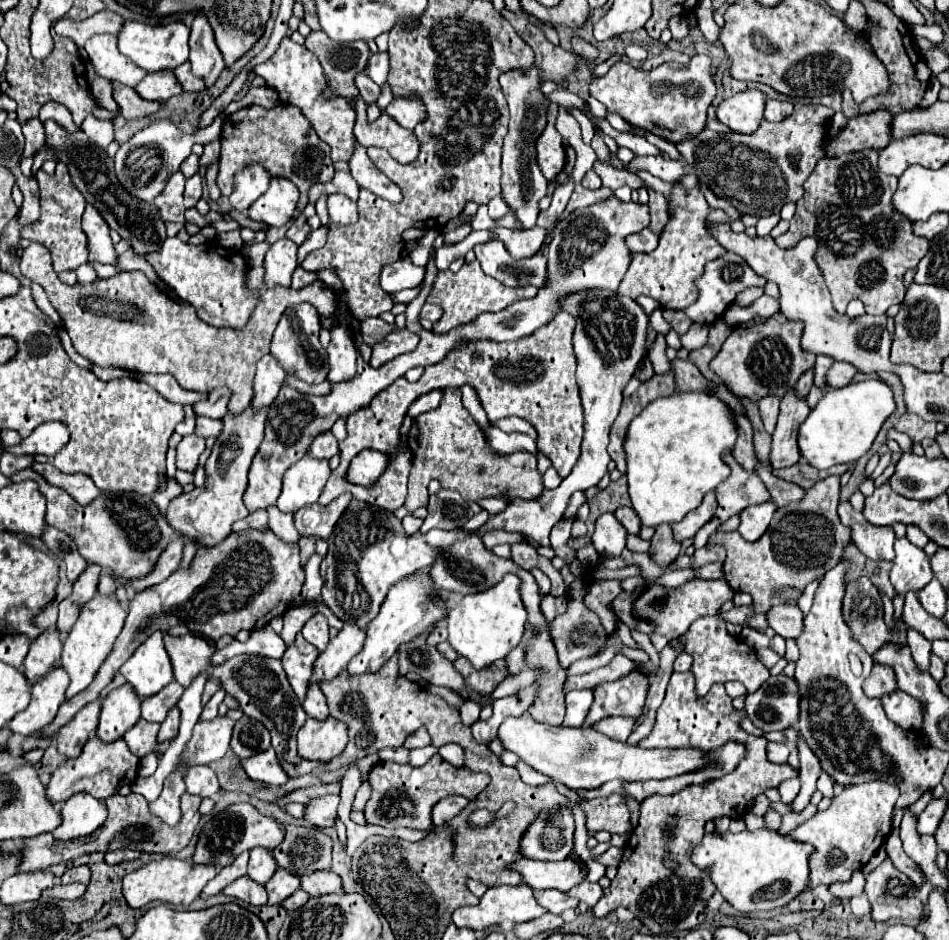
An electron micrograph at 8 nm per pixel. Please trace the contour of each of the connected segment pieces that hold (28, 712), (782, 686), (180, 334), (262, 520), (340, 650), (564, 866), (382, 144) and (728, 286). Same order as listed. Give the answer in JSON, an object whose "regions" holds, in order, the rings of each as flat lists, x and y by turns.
{"regions":[[[56,668,46,678,36,682,30,688,32,698,28,708,8,724,10,732,22,736,32,736,36,732,42,732,42,728,54,720,60,704,66,700,64,696,66,688,68,688,68,674,62,668]],[[784,674,770,676,764,688,758,688,744,698,746,716,762,732,786,730,796,724,800,694,794,678]],[[40,244,24,248,22,276,38,282,46,290,48,300,60,314,62,326,66,328,76,352,92,364,142,374,172,374,184,390,204,394,214,388,228,386,232,390,228,412,234,416,248,408,256,362,270,352,274,328,286,306,310,302,324,318,332,318,336,312,334,290,324,282,314,282,302,290,264,288,263,267,248,266,246,270,246,288,256,292,258,304,246,326,238,330,214,328,200,322,192,306,180,306,174,302,166,291,158,290,144,272,120,272,108,280,66,286,54,272,49,250]],[[266,510,264,512,252,512,244,520,238,520,232,526,234,532,244,532,244,530,260,530,260,532,264,532,268,528,270,526,268,526,268,512]],[[344,624,338,636,332,638,328,648,320,652,320,656,316,658,308,684,320,684,324,680,336,678,344,670,344,664,348,664,348,660,352,660,352,656,356,656,356,652,360,652,362,646,364,630]],[[568,858,562,862,540,862,540,860,516,860,510,864,510,870,522,876,522,882,532,890,560,890,568,892,572,886,580,884,586,876,580,862]],[[360,97,357,98,353,109,356,112,354,134,362,146,384,148,400,164,408,164,418,158,420,142,412,130,400,128,388,114,380,114,376,122,368,124,366,122,367,103]],[[726,252,724,256,712,260,706,264,702,276,696,280,696,288,698,288,698,300,694,304,690,304,684,312,698,324,714,324,722,312,734,302,736,294,740,294,744,288,750,288,750,286,764,286,766,280,762,276,758,276,740,256,732,254,732,252]]]}

